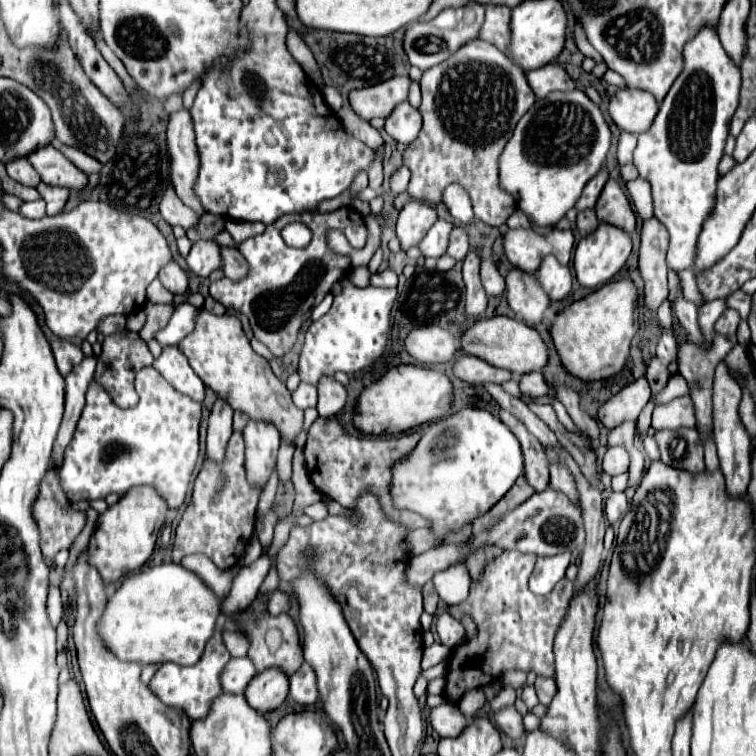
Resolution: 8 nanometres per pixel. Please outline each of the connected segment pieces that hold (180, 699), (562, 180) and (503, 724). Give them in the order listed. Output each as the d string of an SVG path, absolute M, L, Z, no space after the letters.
M221 612L215 624L215 635L211 637L211 641L207 643L205 647L205 653L203 657L199 659L199 663L191 665L191 667L181 667L177 663L163 663L159 667L159 671L153 675L151 683L149 683L149 689L165 703L165 705L171 705L171 707L181 707L191 719L199 721L203 719L209 709L211 709L211 703L223 695L223 689L221 689L221 673L225 669L225 665L229 663L231 659L231 653L227 651L223 639L221 639L221 629L227 621L228 615Z
M579 89L553 91L547 97L537 99L535 105L519 119L513 137L509 139L499 157L501 187L515 195L517 207L523 213L527 213L537 225L549 227L557 223L577 203L587 181L595 177L605 165L609 147L611 147L611 131L599 107Z
M515 705L495 711L495 721L497 721L499 729L511 739L519 739L525 735L523 725L521 725L521 713L515 709Z

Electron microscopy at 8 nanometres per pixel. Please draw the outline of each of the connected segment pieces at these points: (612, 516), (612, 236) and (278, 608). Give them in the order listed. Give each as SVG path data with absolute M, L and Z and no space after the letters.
M611 493L605 501L605 517L609 521L609 525L615 525L617 521L621 521L621 517L625 517L625 513L629 511L629 501L625 497L625 493Z
M601 223L591 235L583 237L575 247L573 269L575 269L575 277L577 277L579 285L583 285L587 289L597 289L597 287L605 285L625 265L629 253L631 253L631 237L613 225Z
M275 589L271 595L269 595L269 615L281 615L289 609L289 595Z

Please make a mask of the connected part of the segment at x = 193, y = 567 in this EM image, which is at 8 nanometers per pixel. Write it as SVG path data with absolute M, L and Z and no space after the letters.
M192 554L189 557L183 557L181 565L193 573L197 573L215 593L227 593L229 583L231 583L231 573L219 569L209 557L203 554Z

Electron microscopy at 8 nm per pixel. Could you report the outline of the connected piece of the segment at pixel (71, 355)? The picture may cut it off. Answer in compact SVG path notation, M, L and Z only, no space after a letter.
M55 339L55 341L51 341L51 349L53 349L55 361L57 361L57 369L63 377L67 377L73 371L73 367L83 361L81 349L77 345L73 345L71 341Z

